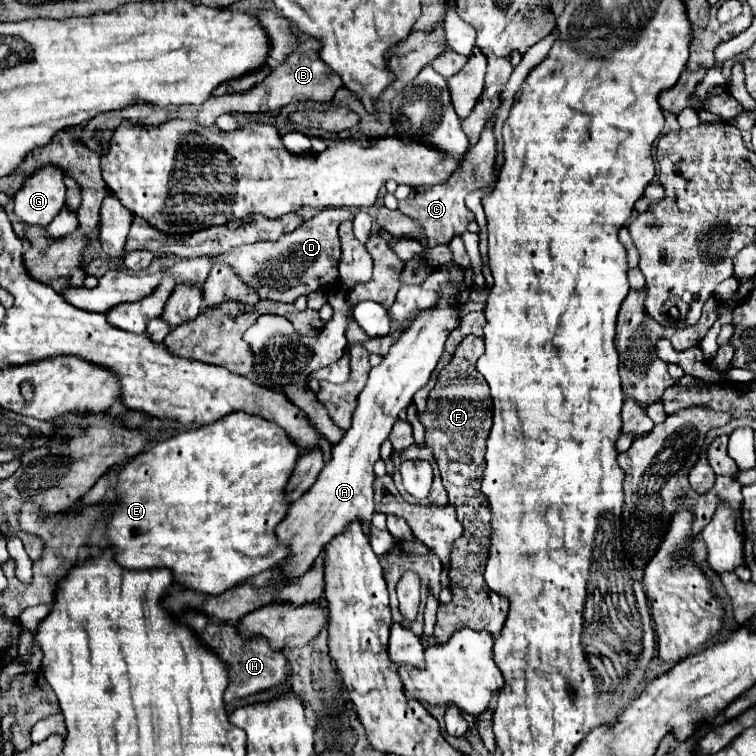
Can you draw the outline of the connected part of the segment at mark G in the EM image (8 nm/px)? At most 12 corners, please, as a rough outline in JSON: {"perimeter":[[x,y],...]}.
{"perimeter":[[40,168],[14,194],[20,222],[48,226],[64,208],[62,170]]}

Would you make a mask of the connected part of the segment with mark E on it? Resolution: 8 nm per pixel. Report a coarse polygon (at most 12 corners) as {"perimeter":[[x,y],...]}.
{"perimeter":[[228,414],[118,472],[128,570],[222,594],[280,564],[300,448]]}

